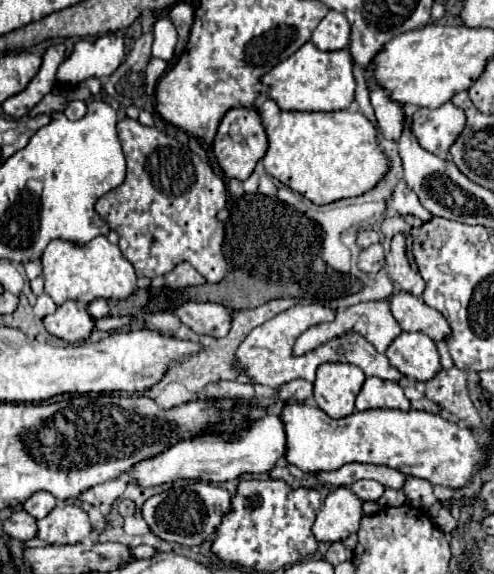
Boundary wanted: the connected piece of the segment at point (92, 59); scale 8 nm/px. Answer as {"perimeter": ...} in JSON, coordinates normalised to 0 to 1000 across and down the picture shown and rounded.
{"perimeter":[[[243,59],[158,70],[146,94],[121,111],[113,139],[154,150],[178,136],[219,136],[247,111],[251,98],[255,84]]]}

